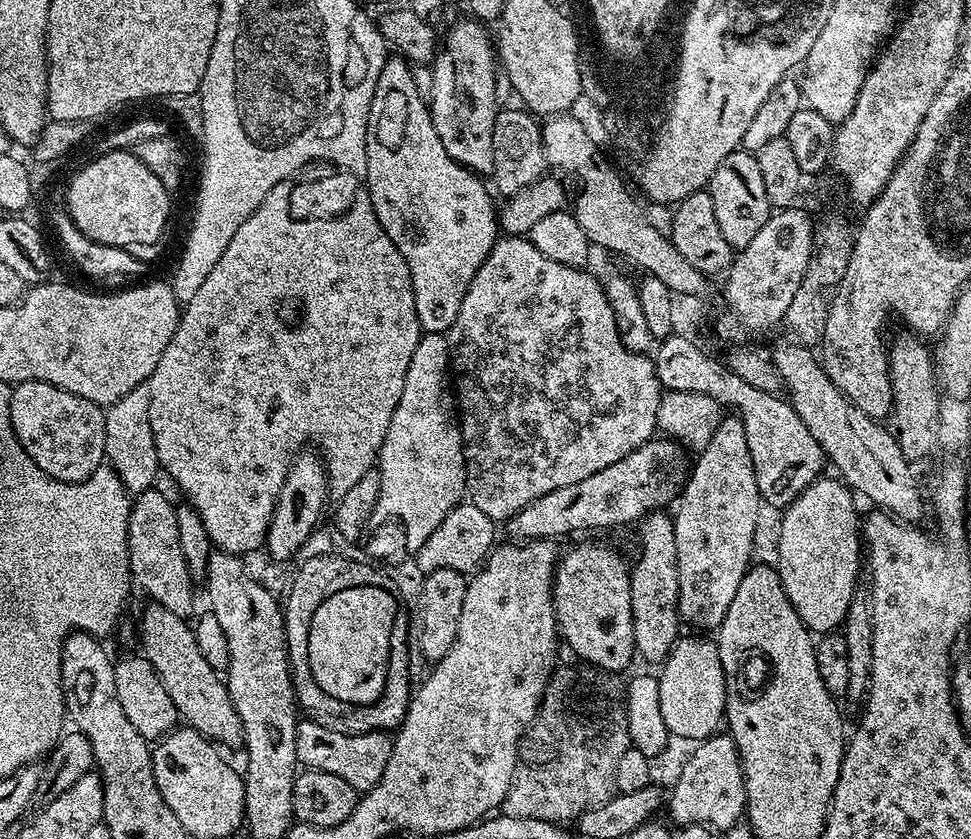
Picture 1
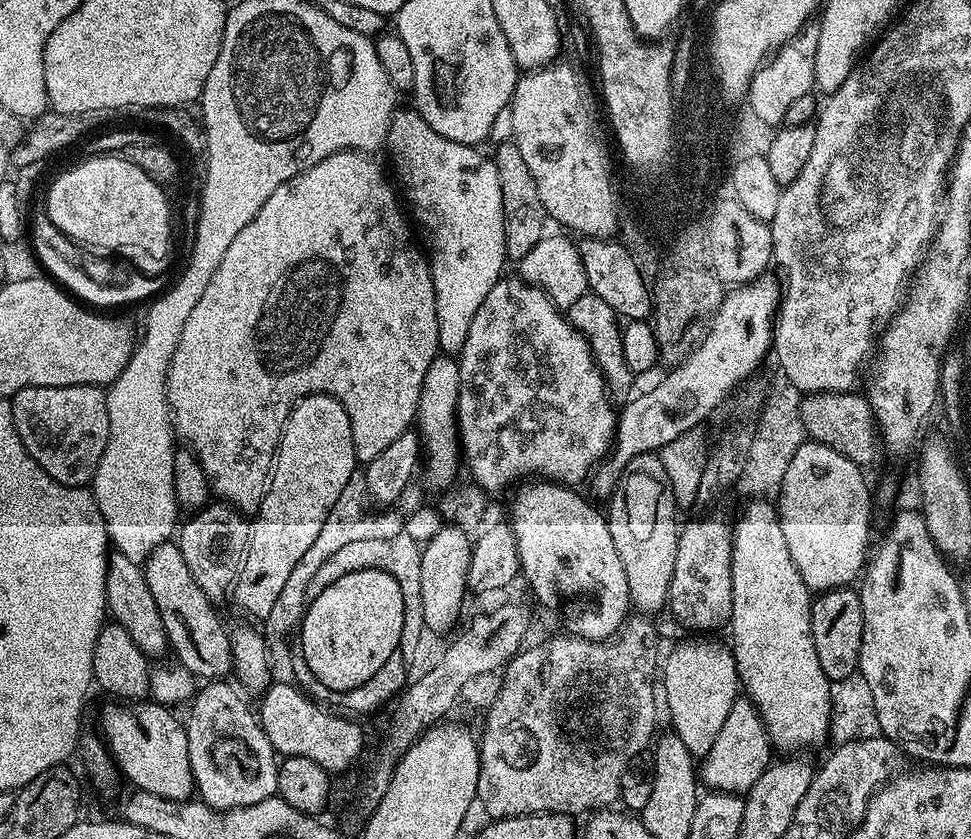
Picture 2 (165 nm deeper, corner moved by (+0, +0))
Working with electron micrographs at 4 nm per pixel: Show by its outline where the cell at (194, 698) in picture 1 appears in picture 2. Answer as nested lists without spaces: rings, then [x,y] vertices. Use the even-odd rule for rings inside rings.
[[[113,551],[106,566],[106,602],[108,616],[134,638],[134,646],[142,650],[149,658],[160,656],[169,651],[166,626],[162,626],[162,614],[158,614],[158,605],[154,602],[154,594],[150,594],[150,586],[146,586],[146,578],[141,565],[130,562],[126,554]]]

